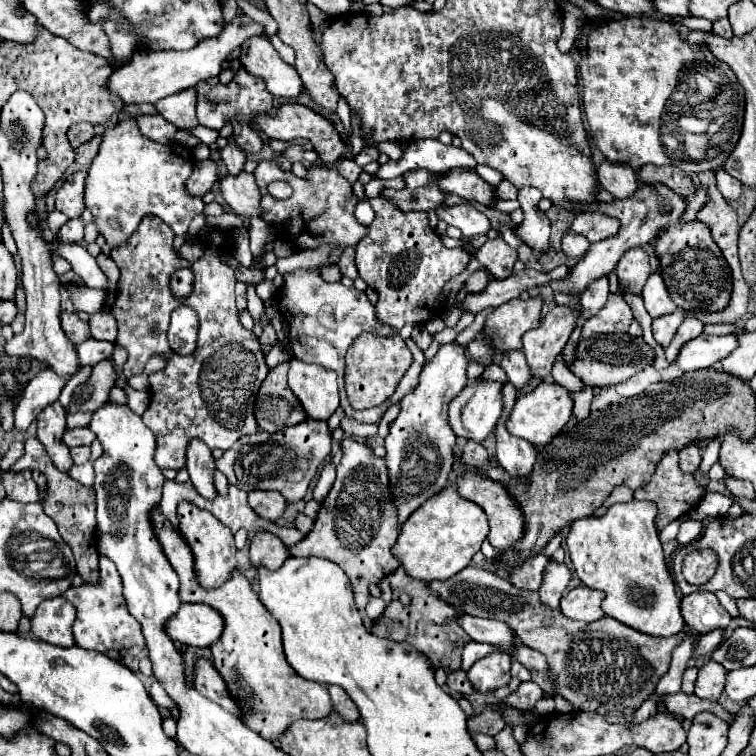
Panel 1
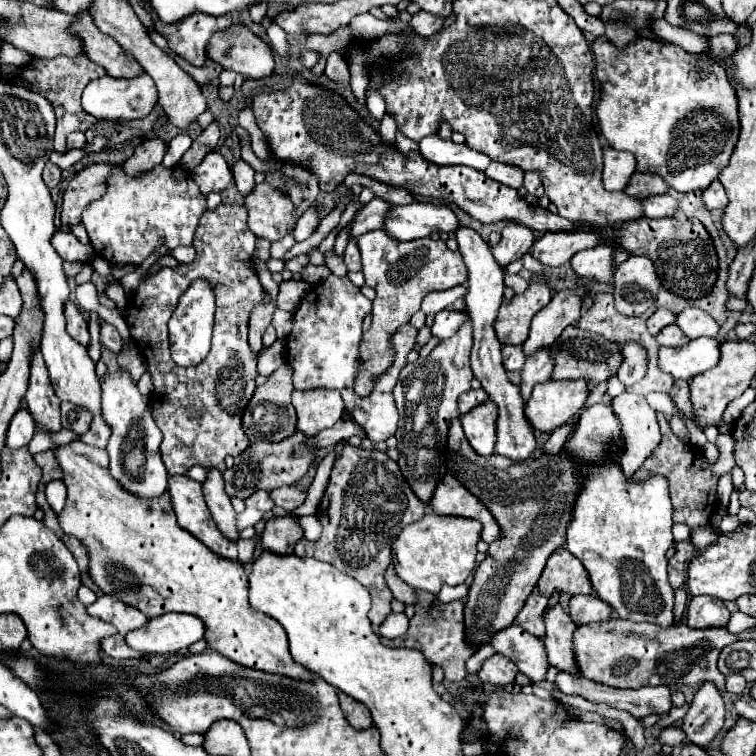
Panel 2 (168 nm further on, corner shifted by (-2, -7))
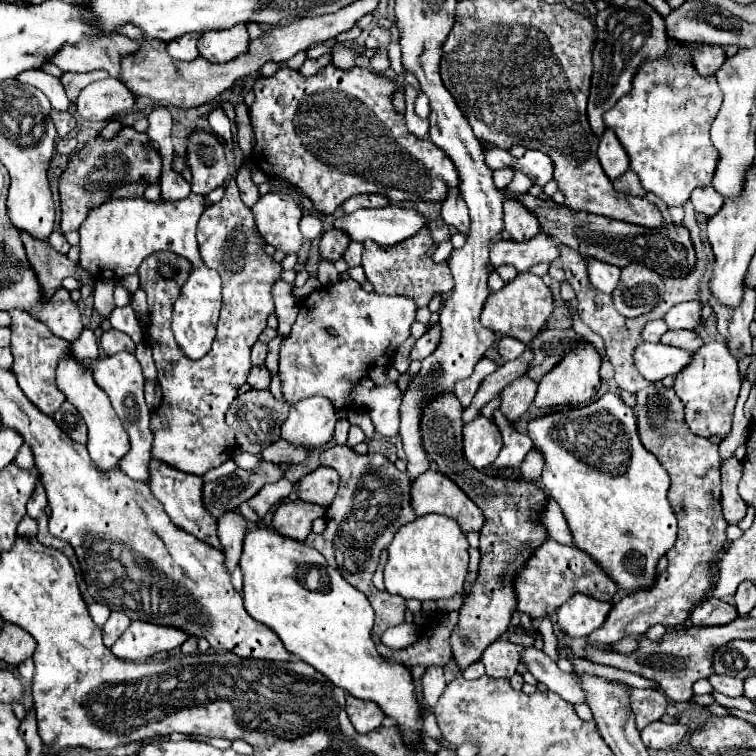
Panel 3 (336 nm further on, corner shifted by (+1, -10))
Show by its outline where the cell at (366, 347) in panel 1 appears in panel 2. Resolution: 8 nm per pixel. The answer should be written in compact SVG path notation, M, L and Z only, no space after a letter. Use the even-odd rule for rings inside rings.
M373 230L357 238L363 258L363 274L365 282L375 288L377 298L373 300L373 324L367 334L363 334L361 342L361 358L363 366L355 380L355 392L359 396L367 396L373 390L373 378L385 372L395 354L389 344L391 332L395 332L403 322L411 320L411 316L419 310L421 300L435 290L447 290L457 284L467 282L467 268L463 264L463 256L459 250L449 250L443 240L419 238L411 242L393 242L387 232Z

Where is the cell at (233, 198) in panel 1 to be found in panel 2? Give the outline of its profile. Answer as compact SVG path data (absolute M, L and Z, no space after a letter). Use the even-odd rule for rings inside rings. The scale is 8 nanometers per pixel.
M257 184L255 190L245 196L249 208L249 228L255 236L267 238L269 242L281 240L293 232L299 216L309 208L307 202L293 206L291 198L271 184Z

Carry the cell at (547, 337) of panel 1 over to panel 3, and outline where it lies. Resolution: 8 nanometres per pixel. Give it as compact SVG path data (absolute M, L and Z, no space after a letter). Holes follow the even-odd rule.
M520 375L516 381L512 381L502 393L500 393L500 411L508 417L508 421L516 421L520 415L528 411L536 395L536 381L532 381L528 375Z

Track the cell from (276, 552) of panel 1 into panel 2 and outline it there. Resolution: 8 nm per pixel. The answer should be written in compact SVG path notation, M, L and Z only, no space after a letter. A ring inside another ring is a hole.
M275 516L265 524L265 532L261 536L261 546L265 550L273 550L277 554L291 554L295 544L303 538L303 530L297 522L299 516Z

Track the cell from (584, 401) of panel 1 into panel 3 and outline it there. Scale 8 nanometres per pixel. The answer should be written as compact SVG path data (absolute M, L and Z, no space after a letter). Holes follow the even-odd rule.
M532 447L520 465L520 477L528 481L540 481L544 469L544 457Z

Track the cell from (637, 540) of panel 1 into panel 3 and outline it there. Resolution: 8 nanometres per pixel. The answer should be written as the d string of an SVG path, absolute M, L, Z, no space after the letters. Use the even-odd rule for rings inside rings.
M606 393L602 395L598 401L586 405L586 407L570 407L570 409L560 409L556 413L550 413L546 417L540 417L540 419L534 419L528 423L528 435L530 439L534 441L534 447L538 447L546 459L546 467L544 467L544 473L542 473L542 483L544 483L544 489L548 495L552 495L556 499L556 503L560 505L564 517L566 517L566 523L570 527L570 533L572 533L572 539L574 539L574 545L584 551L586 555L590 555L594 559L594 563L616 583L618 589L624 589L624 591L642 591L642 589L650 589L654 587L656 583L656 577L658 577L658 571L656 571L656 565L658 565L658 559L662 555L668 553L668 549L674 547L676 543L676 515L668 503L668 487L670 487L670 477L668 473L664 471L664 467L658 463L658 459L648 453L644 449L644 445L640 443L640 437L638 437L638 421L636 421L636 415L630 407L626 407L622 403L622 399L618 395L612 395L612 393Z

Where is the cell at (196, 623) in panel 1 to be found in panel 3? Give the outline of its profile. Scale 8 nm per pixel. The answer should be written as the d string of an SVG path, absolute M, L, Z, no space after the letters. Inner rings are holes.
M132 621L128 631L120 635L120 639L114 643L112 653L120 659L144 661L160 651L174 651L182 647L186 639L188 639L188 633L178 631L176 627Z

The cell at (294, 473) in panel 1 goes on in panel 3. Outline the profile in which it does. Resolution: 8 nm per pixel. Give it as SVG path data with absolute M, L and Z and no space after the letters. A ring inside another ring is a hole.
M260 459L260 463L246 471L236 469L234 473L216 479L214 483L204 485L204 505L214 515L220 517L226 511L234 511L240 503L254 497L266 483L280 481L284 469L280 465Z

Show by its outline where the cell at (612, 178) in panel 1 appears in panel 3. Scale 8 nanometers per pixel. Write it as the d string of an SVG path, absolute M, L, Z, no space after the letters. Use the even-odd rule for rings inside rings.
M606 129L600 139L598 159L610 181L620 179L630 169L630 159L626 155L624 147L620 145L620 141L616 139L614 131L610 131L610 129Z

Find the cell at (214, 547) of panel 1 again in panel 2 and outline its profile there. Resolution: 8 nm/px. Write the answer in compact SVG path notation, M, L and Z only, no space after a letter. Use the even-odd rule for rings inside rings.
M169 476L167 492L171 494L171 506L177 514L177 522L187 532L191 532L219 556L237 558L237 544L219 532L205 504L199 482L189 476Z

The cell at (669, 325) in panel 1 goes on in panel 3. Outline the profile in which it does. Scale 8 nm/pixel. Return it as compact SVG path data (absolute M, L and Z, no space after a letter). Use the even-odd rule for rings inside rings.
M666 331L662 335L660 343L672 345L672 347L680 347L680 349L686 349L686 351L694 353L694 351L700 349L702 337L696 331Z

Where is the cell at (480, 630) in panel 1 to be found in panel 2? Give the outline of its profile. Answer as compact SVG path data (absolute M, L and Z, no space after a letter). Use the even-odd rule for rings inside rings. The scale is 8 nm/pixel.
M511 624L509 628L497 632L491 638L491 646L495 648L495 652L513 660L515 666L531 680L535 682L545 680L549 670L549 660L541 638L525 632L517 624Z

